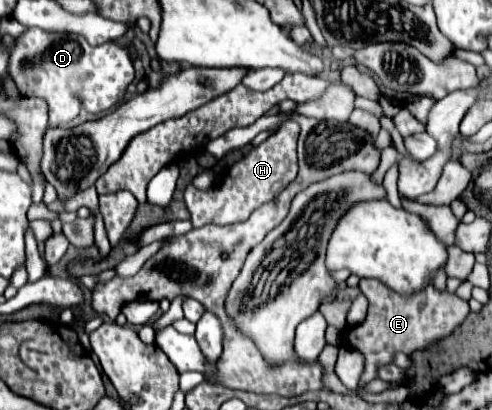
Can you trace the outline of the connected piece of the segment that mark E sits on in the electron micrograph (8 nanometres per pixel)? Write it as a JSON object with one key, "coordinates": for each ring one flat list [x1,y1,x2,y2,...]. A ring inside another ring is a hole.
{"coordinates":[[362,279,360,291,370,301,368,317,364,319,364,323,346,329,342,335,344,345,362,351,366,357,366,369,360,379,360,385,376,379,376,369,380,365,392,363,392,355,396,351,410,355,416,349,426,349,428,343,448,337,470,313,470,307,464,299,448,291,438,291,432,281,424,289,412,295,404,295,404,297,392,291,390,287,386,287,384,283,380,283,378,279]]}

